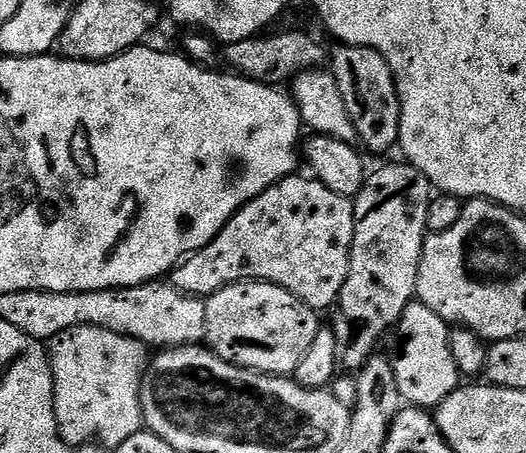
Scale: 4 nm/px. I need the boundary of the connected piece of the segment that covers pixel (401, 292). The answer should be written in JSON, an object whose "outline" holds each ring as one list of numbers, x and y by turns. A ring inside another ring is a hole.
{"outline":[[385,165,368,174,365,185,357,193,353,201,353,218,355,219,355,235,349,256,349,274,343,283,341,293,337,296,336,308,341,309,341,317,345,321,332,322,331,328,337,335,339,361,346,370,359,371,378,352,377,344,385,337,385,332,396,326,403,311,417,295,419,279,419,263,423,255,423,247,427,236,427,207,435,190,429,184,427,175,414,165]]}

